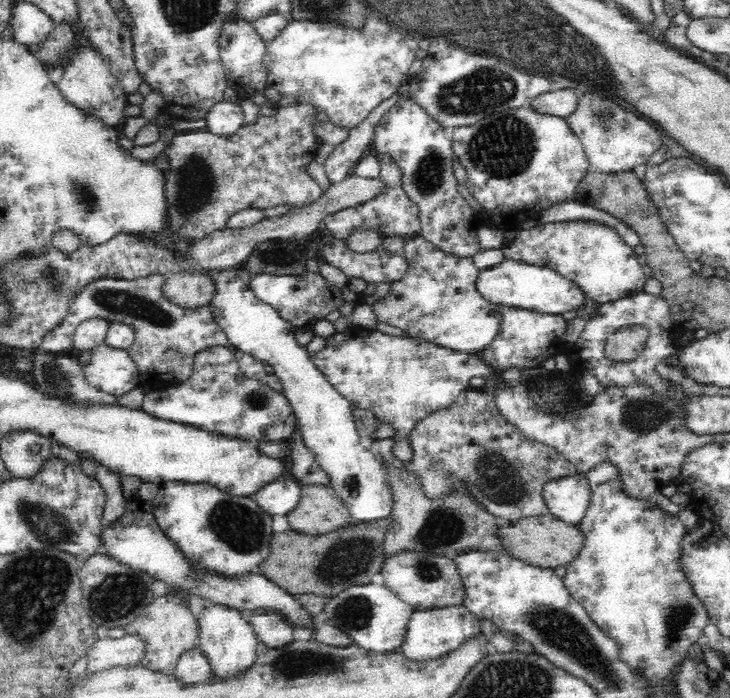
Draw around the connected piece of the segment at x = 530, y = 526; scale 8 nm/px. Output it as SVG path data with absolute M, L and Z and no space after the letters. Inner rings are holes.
M551 513L517 520L511 526L502 527L501 535L504 539L503 548L510 554L542 568L568 566L585 545L585 534L578 524L568 524Z

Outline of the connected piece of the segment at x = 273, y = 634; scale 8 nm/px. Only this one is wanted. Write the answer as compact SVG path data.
M253 614L251 623L256 632L257 641L268 649L286 648L297 637L290 623L286 623L280 616L267 616L266 614Z

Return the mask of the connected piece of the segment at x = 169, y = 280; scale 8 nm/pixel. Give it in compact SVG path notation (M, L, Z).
M178 270L160 281L162 295L184 308L207 305L214 294L214 283L200 272Z

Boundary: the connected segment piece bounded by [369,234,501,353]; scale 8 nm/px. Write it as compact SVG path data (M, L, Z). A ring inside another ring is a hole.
M418 234L402 251L410 268L400 280L388 283L388 293L369 307L377 322L385 322L413 337L458 352L479 353L498 334L499 304L486 300L477 289L480 272L472 256L444 252Z

